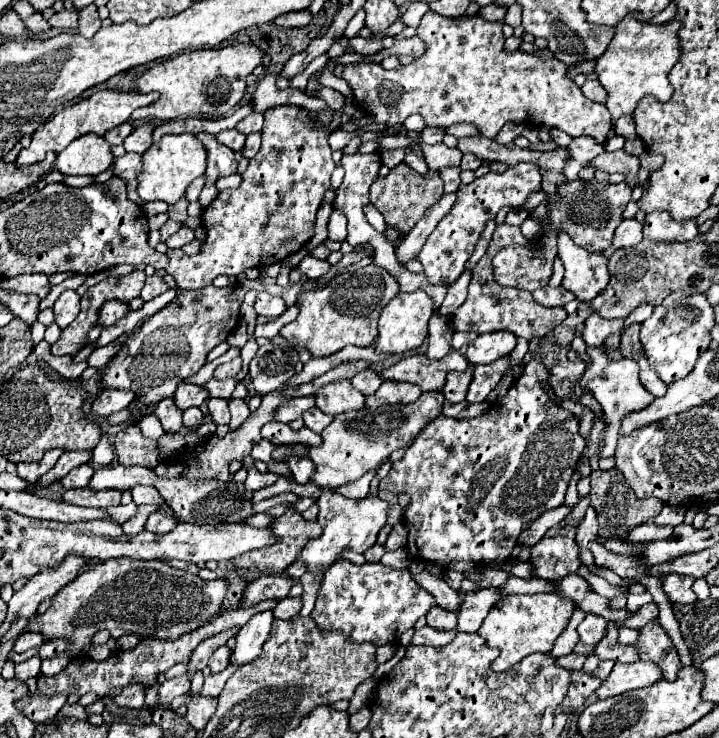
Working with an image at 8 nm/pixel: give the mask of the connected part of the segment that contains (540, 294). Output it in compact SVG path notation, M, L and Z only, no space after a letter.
M542 287L542 289L536 289L532 295L544 307L562 307L574 299L574 295L568 295L568 291L564 291L564 287L556 287L556 289Z

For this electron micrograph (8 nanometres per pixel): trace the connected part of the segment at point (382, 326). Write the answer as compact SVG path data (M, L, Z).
M424 291L414 293L398 293L380 313L378 317L378 337L376 337L376 353L396 353L402 355L406 351L418 349L428 337L428 319L434 311L434 301Z

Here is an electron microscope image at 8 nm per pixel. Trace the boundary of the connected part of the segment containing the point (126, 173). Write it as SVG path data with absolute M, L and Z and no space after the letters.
M126 153L122 157L116 157L112 167L114 167L114 177L120 177L126 181L128 199L134 201L138 207L142 207L144 201L140 201L136 193L136 175L142 171L142 157L136 153Z

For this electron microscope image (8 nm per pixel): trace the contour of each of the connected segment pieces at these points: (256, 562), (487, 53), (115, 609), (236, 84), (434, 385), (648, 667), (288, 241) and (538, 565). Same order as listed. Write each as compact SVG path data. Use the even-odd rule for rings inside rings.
M290 509L274 521L272 531L278 537L278 543L272 547L254 549L244 555L238 555L232 561L236 569L250 569L250 571L262 571L262 573L284 573L294 563L294 557L300 555L302 545L306 545L308 539L318 537L322 529L316 521L304 521L300 513ZM304 525L310 525L312 531L304 529Z
M428 11L422 17L420 27L416 29L416 35L422 37L422 41L428 45L428 51L422 57L414 59L406 67L396 67L394 71L386 71L378 63L348 63L344 65L340 77L350 85L358 107L368 115L374 115L376 123L396 125L402 123L410 113L420 113L428 125L450 127L454 123L466 121L472 123L480 131L480 135L494 139L506 121L524 121L536 127L558 127L570 137L586 135L594 137L596 143L604 143L606 133L612 125L608 109L602 103L586 99L580 87L572 79L566 79L568 67L564 67L564 63L560 63L558 59L542 61L540 57L530 53L504 51L502 25L502 21L486 21L480 15L462 15L460 19L446 19Z
M108 559L62 587L52 597L48 611L30 619L24 631L42 633L46 641L66 639L70 655L86 653L90 639L102 629L108 629L114 639L138 635L170 641L216 619L226 589L224 581L204 581L198 575L170 567L166 561Z
M224 45L214 49L186 51L178 57L166 59L136 79L136 89L158 91L160 99L148 107L136 109L132 119L182 119L196 115L226 115L230 113L244 97L246 77L262 61L262 51L252 45Z
M458 351L448 353L440 361L432 361L426 355L412 355L388 369L382 369L380 377L390 381L414 383L424 391L440 391L446 383L448 371L464 371L466 367L468 367L468 361Z
M636 661L636 663L616 663L612 673L606 681L602 681L602 687L596 689L598 699L608 699L614 695L620 695L624 691L648 687L656 683L662 677L660 667L650 661Z
M278 105L270 107L264 113L262 127L262 147L250 159L248 169L242 173L242 183L236 189L220 191L218 197L202 211L202 225L206 229L206 241L198 255L186 255L182 249L168 249L170 263L166 273L174 277L180 289L202 289L212 285L218 275L240 275L250 267L268 267L272 263L280 263L296 253L306 241L314 235L316 213L322 205L324 193L330 189L330 175L336 167L332 159L332 151L328 145L328 135L332 131L332 111L312 113L312 121L298 119L298 107Z
M560 521L548 533L540 543L536 543L530 551L530 563L532 563L532 577L544 579L544 581L558 581L570 573L576 573L582 565L578 543L576 543L576 529L580 521L566 523Z

